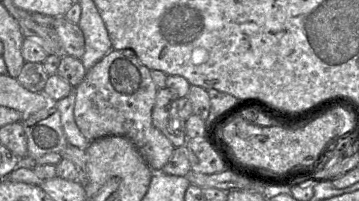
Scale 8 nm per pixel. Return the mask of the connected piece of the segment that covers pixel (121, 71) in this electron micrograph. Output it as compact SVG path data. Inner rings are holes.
M131 49L108 52L75 87L75 122L88 141L115 135L129 138L153 172L160 172L173 154L175 147L152 122L152 110L158 88L151 71Z

